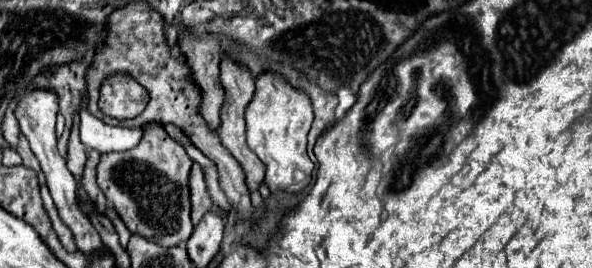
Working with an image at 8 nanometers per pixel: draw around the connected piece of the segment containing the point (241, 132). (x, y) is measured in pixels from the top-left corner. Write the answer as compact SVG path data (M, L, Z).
M223 57L221 59L221 85L225 89L225 103L221 109L221 125L219 125L219 137L223 141L223 145L233 153L233 157L237 157L237 161L241 163L243 171L245 171L245 181L249 189L257 189L259 183L265 177L265 165L259 161L259 157L255 157L255 153L249 149L247 139L245 139L245 109L249 105L249 101L253 99L253 91L255 91L255 79L251 75L251 71L247 67L243 67L241 63L233 61L231 57Z

